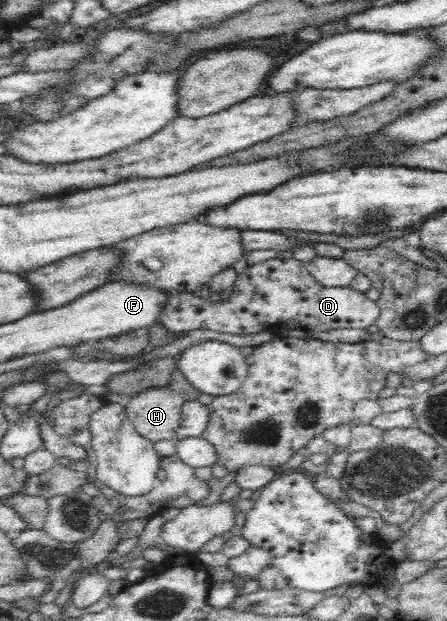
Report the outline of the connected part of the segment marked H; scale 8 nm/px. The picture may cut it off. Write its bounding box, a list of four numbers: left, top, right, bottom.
[125,387,185,443]

